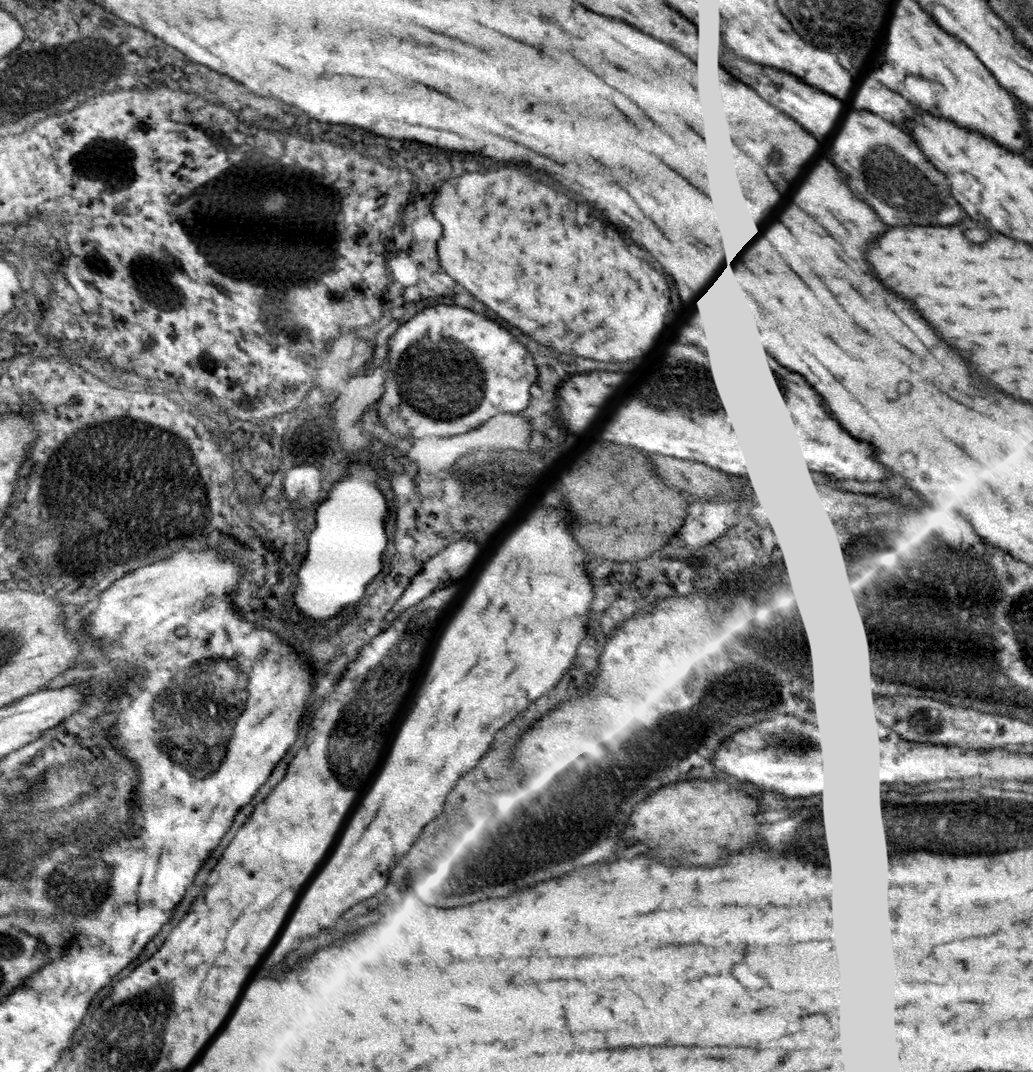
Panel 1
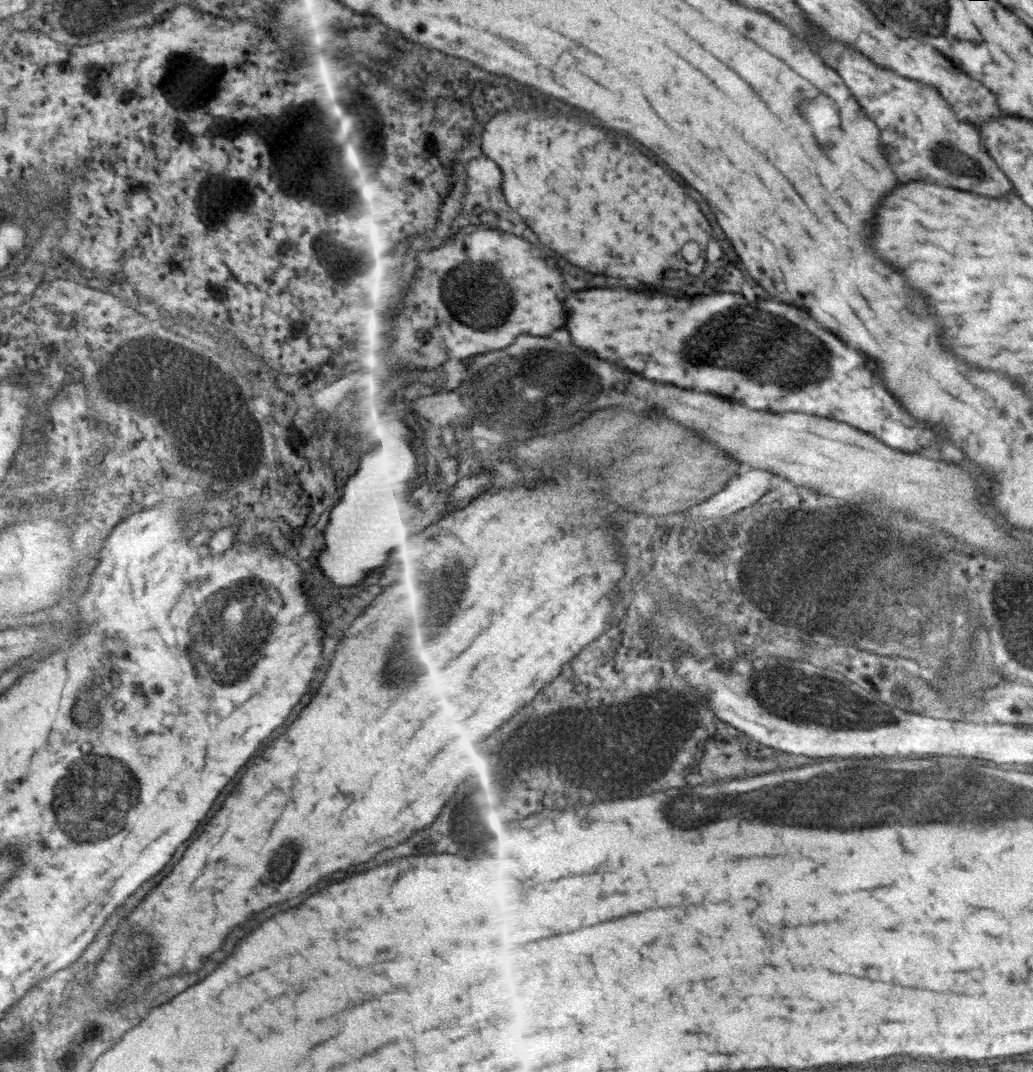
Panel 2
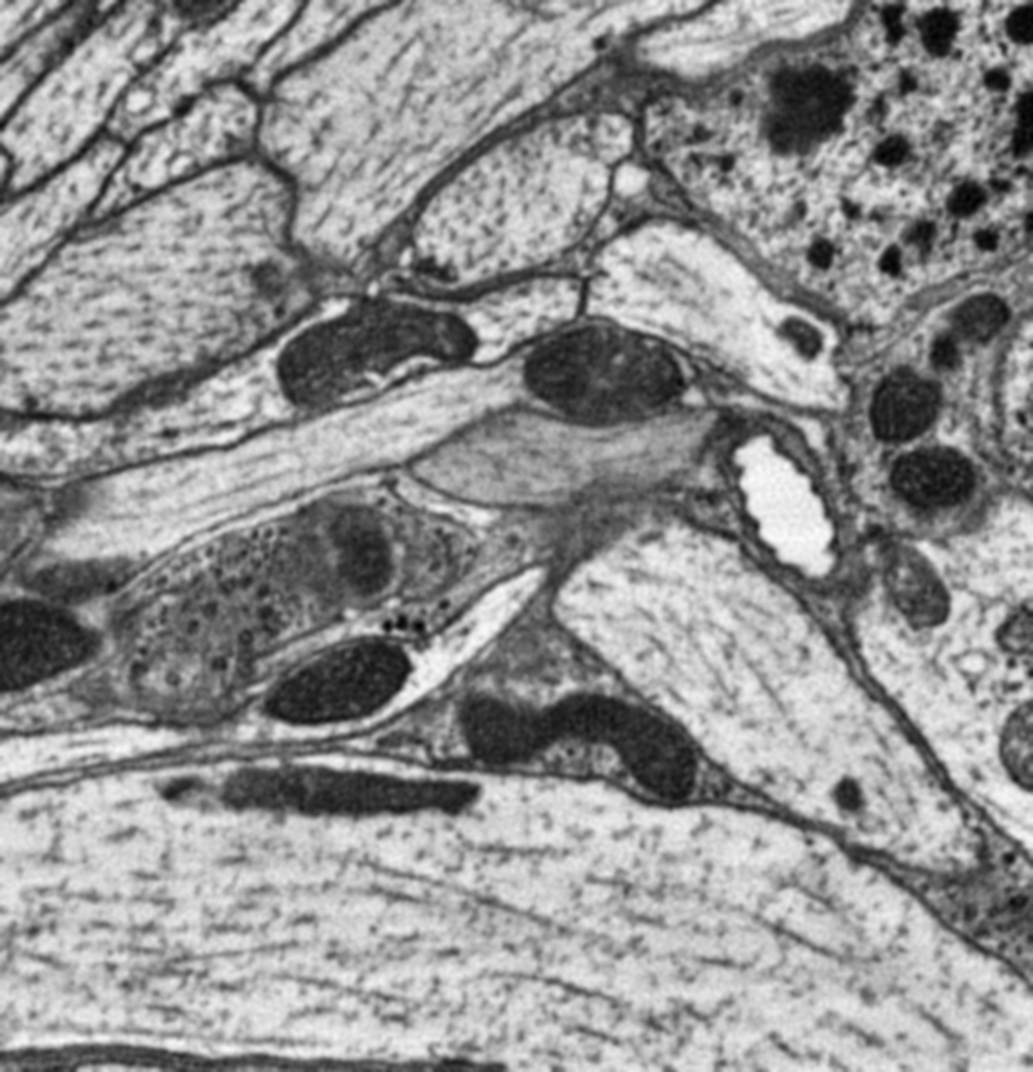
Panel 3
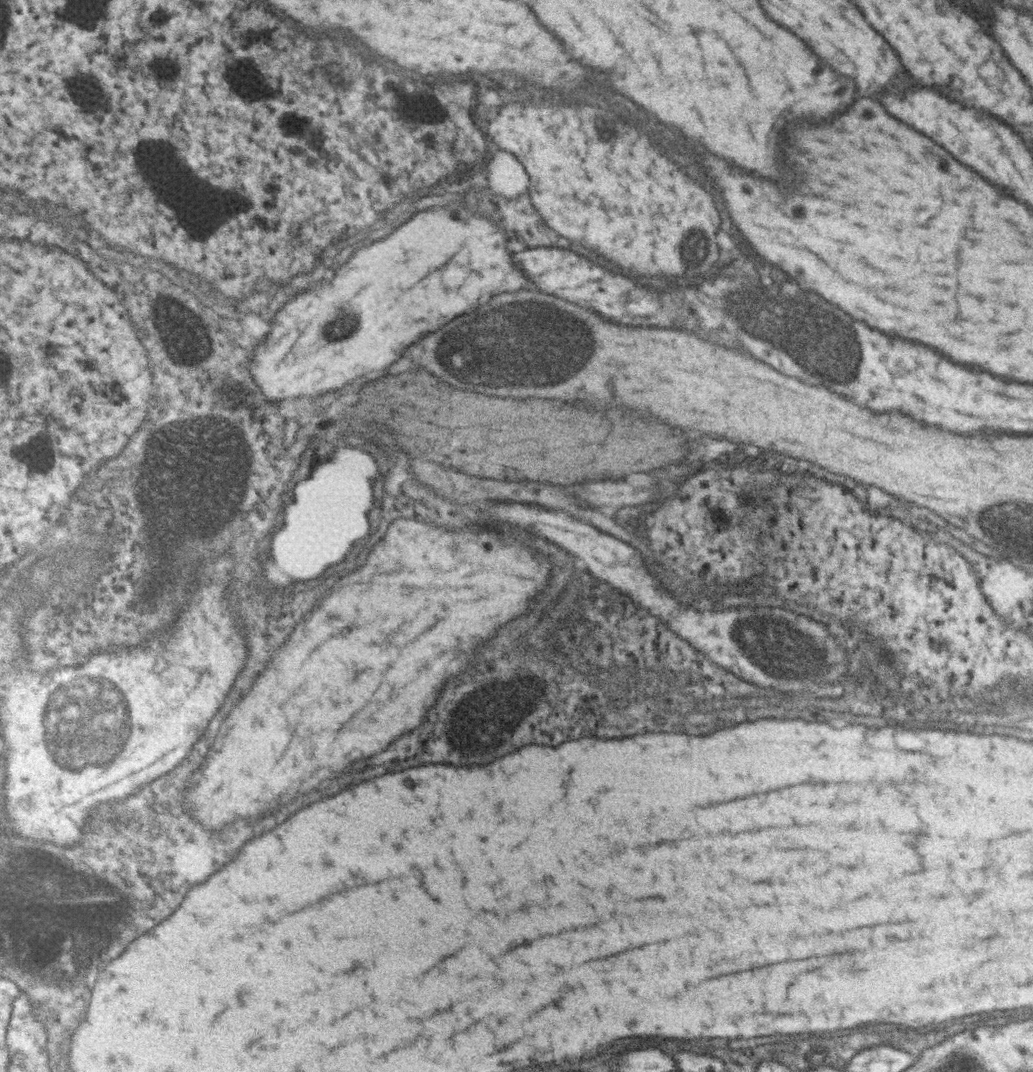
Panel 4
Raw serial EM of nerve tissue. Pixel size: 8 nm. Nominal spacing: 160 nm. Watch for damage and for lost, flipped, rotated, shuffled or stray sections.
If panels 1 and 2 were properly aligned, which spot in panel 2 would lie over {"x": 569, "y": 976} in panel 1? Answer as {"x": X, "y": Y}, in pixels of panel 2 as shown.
{"x": 600, "y": 921}

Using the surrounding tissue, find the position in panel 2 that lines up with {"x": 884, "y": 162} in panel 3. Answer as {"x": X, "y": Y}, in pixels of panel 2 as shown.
{"x": 239, "y": 207}

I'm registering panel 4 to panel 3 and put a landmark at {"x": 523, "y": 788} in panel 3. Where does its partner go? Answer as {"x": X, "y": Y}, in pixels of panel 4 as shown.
{"x": 616, "y": 757}

